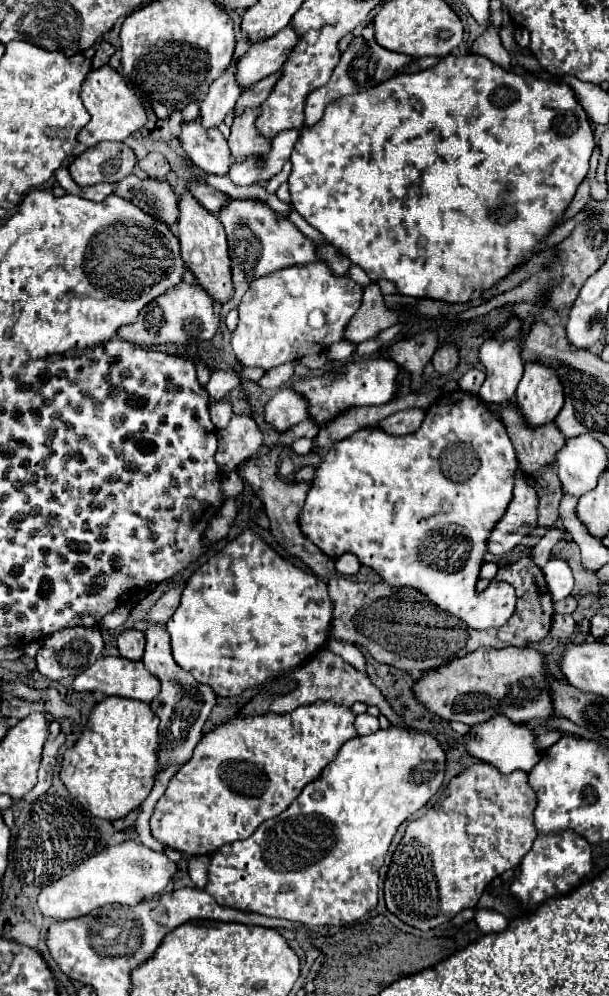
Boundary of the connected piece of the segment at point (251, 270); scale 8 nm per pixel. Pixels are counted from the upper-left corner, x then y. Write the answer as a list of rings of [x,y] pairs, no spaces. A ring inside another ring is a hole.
[[[232,198],[218,212],[218,220],[222,222],[228,236],[234,284],[252,282],[260,276],[266,276],[270,272],[276,272],[294,264],[308,264],[308,262],[320,260],[316,256],[318,246],[310,242],[286,216],[280,216],[260,200]]]

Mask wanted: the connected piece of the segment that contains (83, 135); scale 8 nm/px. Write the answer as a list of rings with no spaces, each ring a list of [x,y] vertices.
[[[102,66],[98,70],[92,70],[82,86],[82,102],[86,110],[90,112],[90,122],[78,132],[78,142],[86,146],[94,146],[102,140],[118,140],[124,142],[130,138],[134,132],[138,132],[148,116],[142,106],[142,100],[138,94],[126,84],[126,80],[110,66]]]

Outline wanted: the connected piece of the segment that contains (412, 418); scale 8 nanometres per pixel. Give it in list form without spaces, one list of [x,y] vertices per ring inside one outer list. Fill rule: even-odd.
[[[410,408],[410,410],[400,410],[392,416],[388,416],[386,420],[382,420],[378,426],[392,434],[392,436],[404,436],[404,434],[410,434],[410,432],[416,432],[424,420],[424,414],[426,410],[422,408]]]

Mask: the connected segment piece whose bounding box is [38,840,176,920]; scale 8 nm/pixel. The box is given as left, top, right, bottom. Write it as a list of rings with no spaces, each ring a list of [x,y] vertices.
[[[126,840],[116,846],[108,846],[104,852],[88,858],[84,864],[74,868],[66,878],[60,878],[58,882],[46,886],[38,894],[38,908],[48,918],[68,920],[80,918],[106,904],[134,906],[144,898],[162,894],[174,872],[176,864],[168,860],[166,854],[154,852],[134,840]]]

